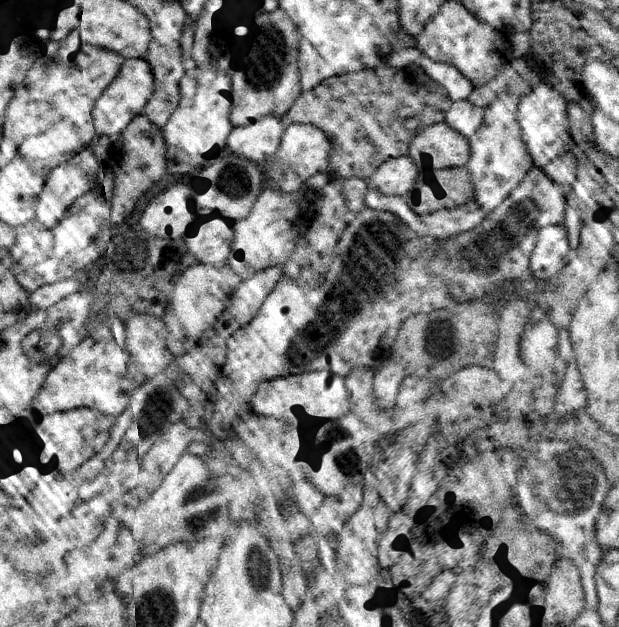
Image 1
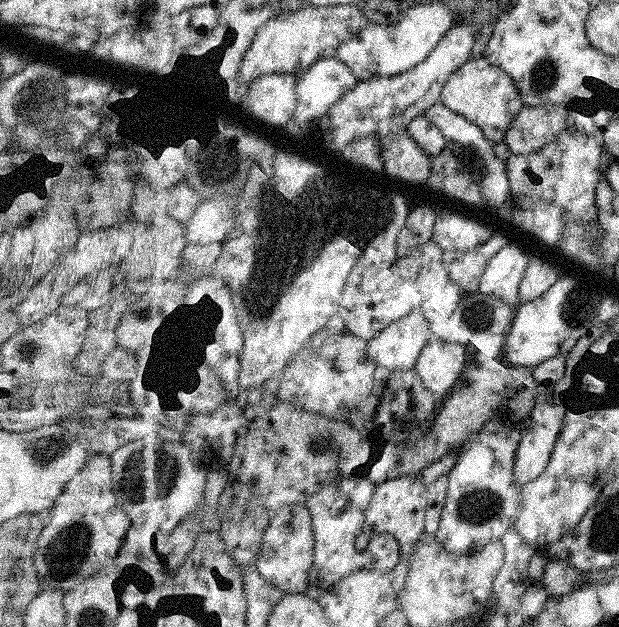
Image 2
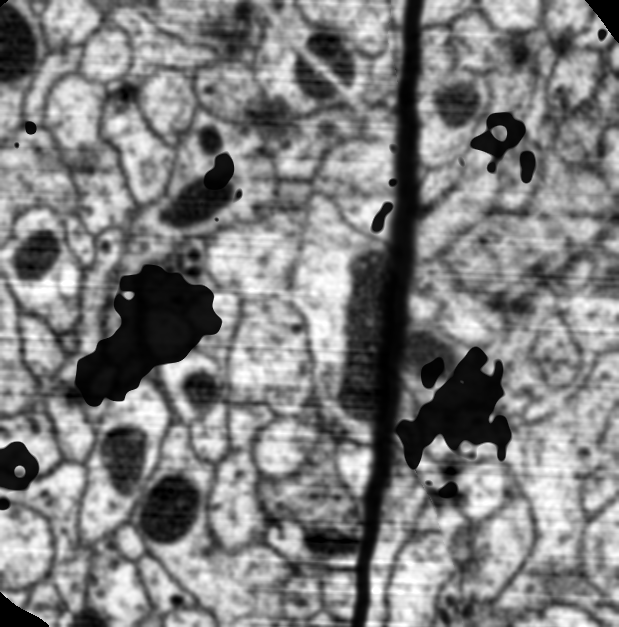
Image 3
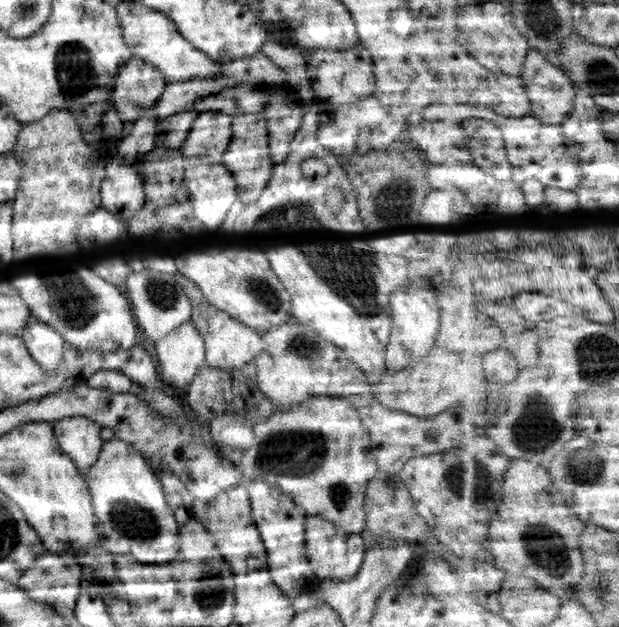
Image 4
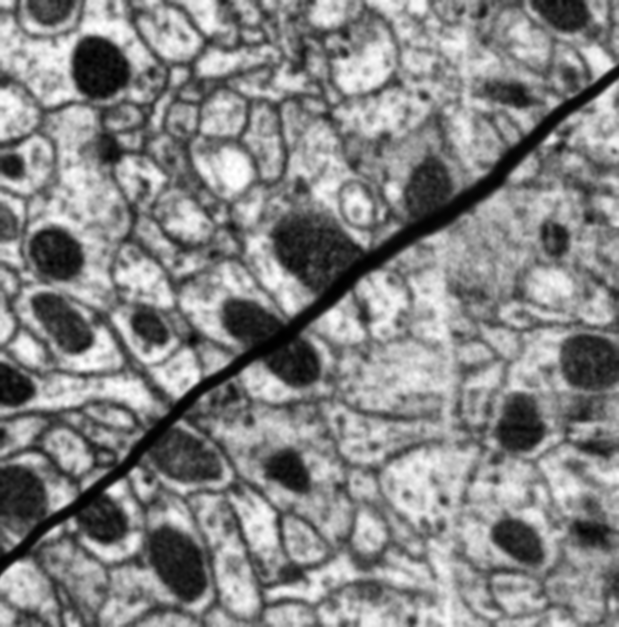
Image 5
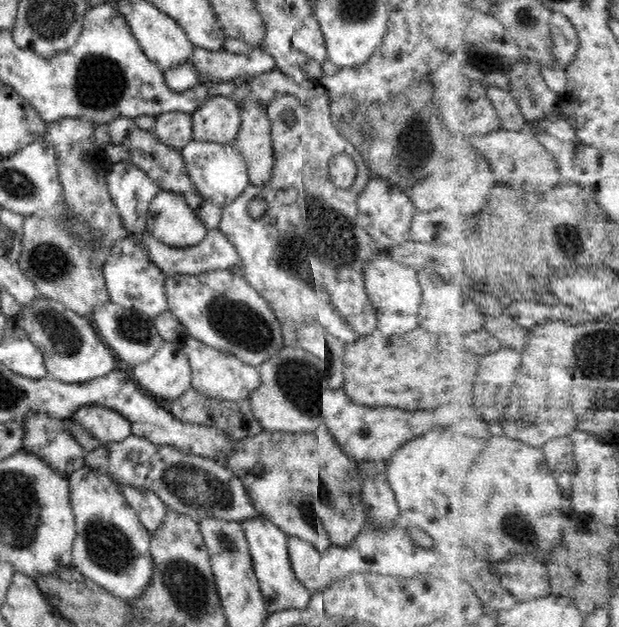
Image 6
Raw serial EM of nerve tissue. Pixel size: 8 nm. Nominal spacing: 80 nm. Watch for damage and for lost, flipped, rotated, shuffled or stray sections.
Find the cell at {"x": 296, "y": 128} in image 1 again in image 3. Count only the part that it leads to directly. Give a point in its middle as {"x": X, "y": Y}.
{"x": 281, "y": 449}

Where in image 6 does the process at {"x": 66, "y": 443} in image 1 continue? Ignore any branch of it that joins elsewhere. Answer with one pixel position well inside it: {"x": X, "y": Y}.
{"x": 308, "y": 567}

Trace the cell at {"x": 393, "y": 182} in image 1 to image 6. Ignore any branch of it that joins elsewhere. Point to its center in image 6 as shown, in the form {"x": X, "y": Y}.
{"x": 218, "y": 172}

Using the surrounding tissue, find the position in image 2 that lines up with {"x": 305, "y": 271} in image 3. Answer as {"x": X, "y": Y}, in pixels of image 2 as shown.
{"x": 303, "y": 327}

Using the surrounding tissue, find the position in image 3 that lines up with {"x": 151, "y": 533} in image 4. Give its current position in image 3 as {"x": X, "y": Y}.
{"x": 37, "y": 240}

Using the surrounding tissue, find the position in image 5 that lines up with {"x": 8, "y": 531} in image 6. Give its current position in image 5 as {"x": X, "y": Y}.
{"x": 18, "y": 526}

